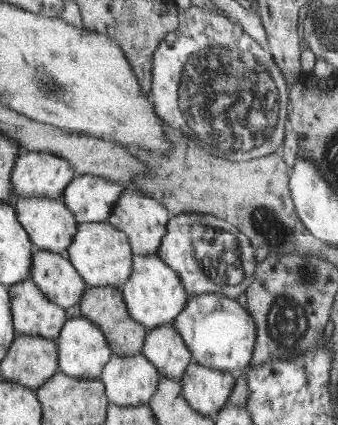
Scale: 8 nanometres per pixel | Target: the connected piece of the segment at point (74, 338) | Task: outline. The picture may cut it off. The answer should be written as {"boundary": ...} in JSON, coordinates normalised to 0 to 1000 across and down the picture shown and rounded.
{"boundary":[[[249,746],[207,748],[166,805],[175,821],[178,873],[204,887],[243,894],[299,889],[317,854],[337,838],[302,772],[275,753]]]}

